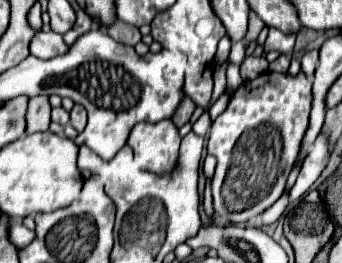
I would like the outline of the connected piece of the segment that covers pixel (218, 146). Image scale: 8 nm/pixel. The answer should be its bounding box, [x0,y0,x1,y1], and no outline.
[207,72,311,224]

